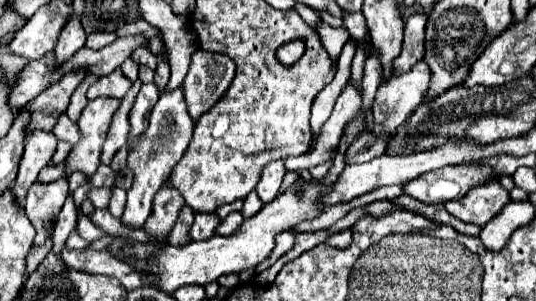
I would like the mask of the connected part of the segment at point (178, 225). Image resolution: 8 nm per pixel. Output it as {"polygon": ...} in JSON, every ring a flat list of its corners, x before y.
{"polygon":[[183,205,183,209,179,211,179,217,177,217,177,221,169,233,169,245,187,245,187,241,191,241,189,229,193,225,193,217,195,217,193,209]]}

